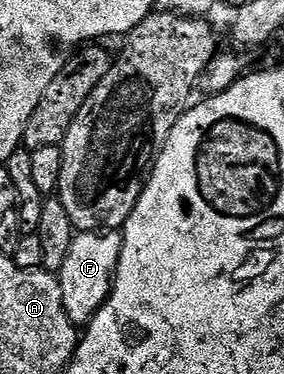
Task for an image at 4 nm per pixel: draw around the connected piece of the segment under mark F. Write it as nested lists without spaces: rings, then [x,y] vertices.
[[[100,231],[97,233],[76,232],[72,246],[65,258],[64,266],[57,274],[61,283],[61,295],[65,311],[76,327],[85,327],[97,315],[115,284],[115,272],[123,250],[123,234],[119,231]]]

